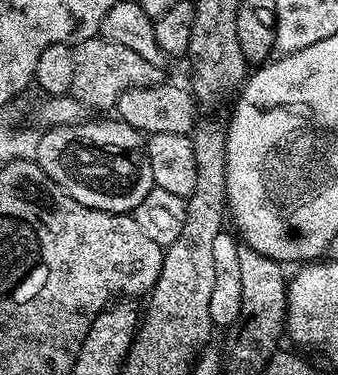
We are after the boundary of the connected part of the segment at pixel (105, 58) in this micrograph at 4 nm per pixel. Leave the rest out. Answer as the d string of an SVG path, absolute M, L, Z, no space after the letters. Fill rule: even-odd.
M95 36L77 43L72 51L70 94L91 111L117 107L118 98L125 90L163 85L163 67L148 64L148 60L124 48L124 44L112 44L107 38Z

